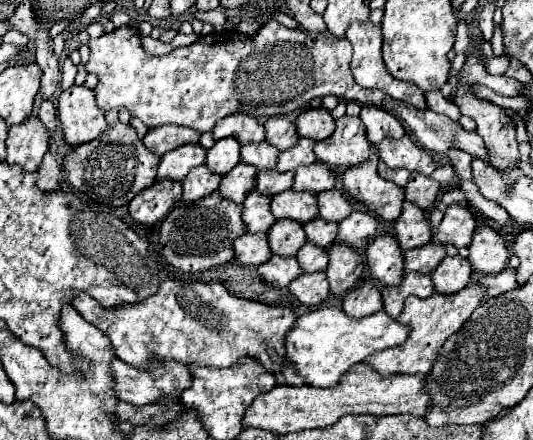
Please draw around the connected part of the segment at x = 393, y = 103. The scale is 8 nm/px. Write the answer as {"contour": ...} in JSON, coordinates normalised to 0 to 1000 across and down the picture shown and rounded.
{"contour":[[[505,45],[478,77],[478,91],[475,82],[422,68],[373,82],[358,105],[328,109],[310,127],[283,127],[265,105],[261,68],[253,59],[231,59],[171,91],[167,109],[171,132],[159,155],[186,177],[178,195],[182,241],[193,255],[212,245],[227,250],[235,241],[242,259],[261,268],[276,291],[336,282],[370,300],[396,300],[407,273],[437,255],[460,255],[482,273],[542,264],[565,255],[587,223],[625,214],[636,227],[719,241],[745,259],[745,268],[775,295],[779,318],[797,341],[827,350],[857,332],[891,359],[914,364],[906,318],[891,300],[869,295],[861,277],[812,250],[782,250],[764,232],[737,227],[715,205],[677,200],[655,159],[655,95],[621,73],[583,82],[568,64],[546,68]]]}

